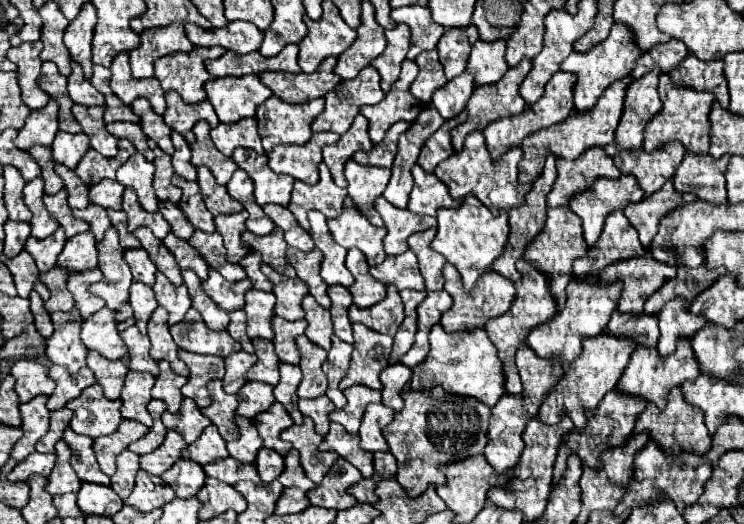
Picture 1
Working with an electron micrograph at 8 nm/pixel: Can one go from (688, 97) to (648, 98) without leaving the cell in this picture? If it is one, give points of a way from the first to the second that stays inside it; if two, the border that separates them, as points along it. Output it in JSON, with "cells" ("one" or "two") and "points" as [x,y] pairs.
{"cells":"two","points":[[642,147],[643,131],[645,130],[646,124],[650,121],[650,118],[653,118],[662,109],[662,101],[659,95],[659,77],[661,73]]}

